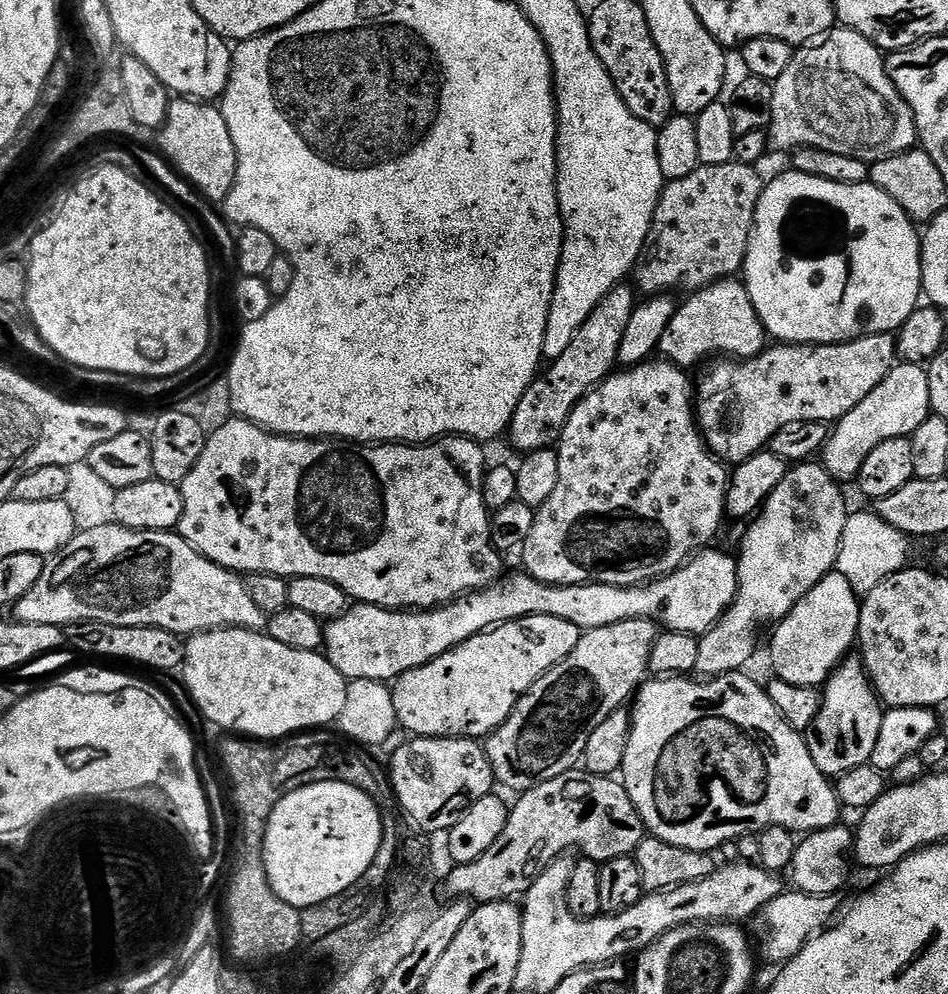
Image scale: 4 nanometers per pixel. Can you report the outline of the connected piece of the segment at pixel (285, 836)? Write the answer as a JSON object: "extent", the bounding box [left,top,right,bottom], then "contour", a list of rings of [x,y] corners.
{"extent":[262,780,384,910],"contour":[[[323,780],[317,784],[307,784],[282,797],[272,806],[272,813],[264,831],[262,859],[265,874],[273,893],[289,906],[303,910],[350,890],[378,854],[384,841],[380,807],[371,796],[362,790],[337,780]]]}

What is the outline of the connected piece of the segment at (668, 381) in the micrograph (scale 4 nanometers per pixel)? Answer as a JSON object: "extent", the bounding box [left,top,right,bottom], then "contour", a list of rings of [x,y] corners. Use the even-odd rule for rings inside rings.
{"extent":[522,358,730,588],"contour":[[[649,358],[643,364],[613,371],[611,376],[604,379],[597,388],[591,388],[574,406],[555,445],[558,454],[558,483],[554,485],[550,498],[546,498],[544,505],[536,509],[534,530],[530,530],[530,538],[526,538],[522,546],[522,568],[529,576],[543,584],[605,584],[619,588],[637,588],[640,584],[648,584],[651,580],[661,580],[668,576],[692,559],[697,552],[713,543],[712,539],[720,532],[720,523],[726,520],[725,504],[730,472],[713,456],[704,443],[704,437],[700,435],[694,415],[694,384],[691,379],[688,381],[688,376],[685,369],[679,368],[670,360]]]}

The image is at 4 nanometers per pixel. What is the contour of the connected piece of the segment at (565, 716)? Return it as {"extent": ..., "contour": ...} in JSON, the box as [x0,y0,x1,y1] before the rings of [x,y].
{"extent":[482,620,658,794],"contour":[[[623,620],[610,626],[598,626],[587,629],[581,635],[578,646],[558,662],[514,706],[510,718],[502,722],[483,741],[482,747],[492,767],[492,774],[497,785],[505,784],[513,788],[516,794],[528,792],[542,782],[550,782],[550,778],[558,778],[562,774],[573,771],[583,761],[586,742],[590,742],[590,734],[614,714],[614,710],[625,707],[633,699],[634,693],[649,675],[648,663],[650,650],[658,635],[658,625],[654,620]]]}

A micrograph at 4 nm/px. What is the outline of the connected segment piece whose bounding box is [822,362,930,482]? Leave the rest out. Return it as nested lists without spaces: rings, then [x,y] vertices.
[[[897,363],[888,371],[883,382],[874,386],[874,390],[870,390],[870,394],[866,394],[866,398],[862,398],[862,402],[854,406],[854,410],[850,410],[840,420],[835,421],[828,441],[822,449],[822,465],[825,471],[837,482],[855,481],[862,470],[862,462],[870,458],[874,446],[882,446],[882,442],[890,438],[911,437],[912,432],[918,430],[918,426],[922,426],[922,422],[926,422],[929,415],[927,371],[919,364]]]

